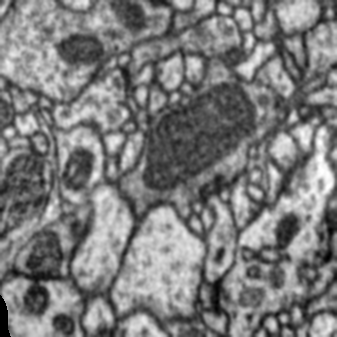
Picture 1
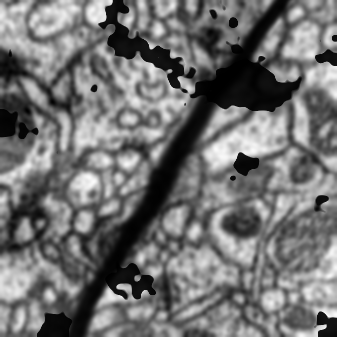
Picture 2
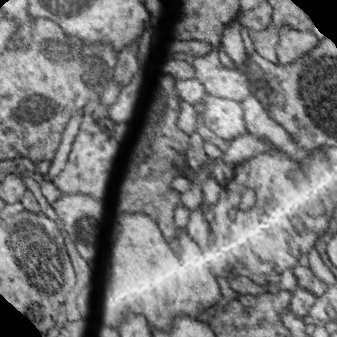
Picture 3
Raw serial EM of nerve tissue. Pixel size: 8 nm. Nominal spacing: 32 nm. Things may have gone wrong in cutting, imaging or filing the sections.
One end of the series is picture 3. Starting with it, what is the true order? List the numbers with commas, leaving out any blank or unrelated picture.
3, 2, 1

